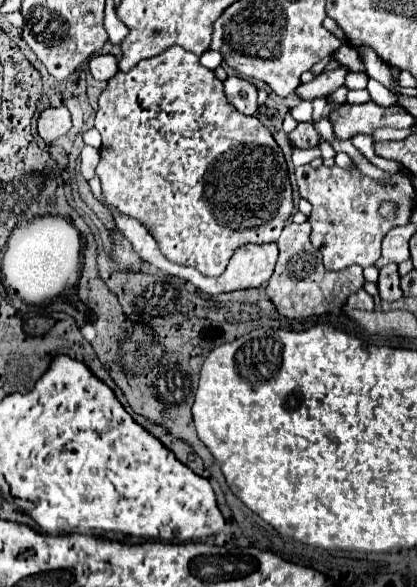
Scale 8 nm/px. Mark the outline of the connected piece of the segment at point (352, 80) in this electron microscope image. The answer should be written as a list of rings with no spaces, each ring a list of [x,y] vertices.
[[[350,71],[350,77],[346,77],[346,83],[344,83],[348,89],[364,89],[368,85],[368,75],[366,71]]]

